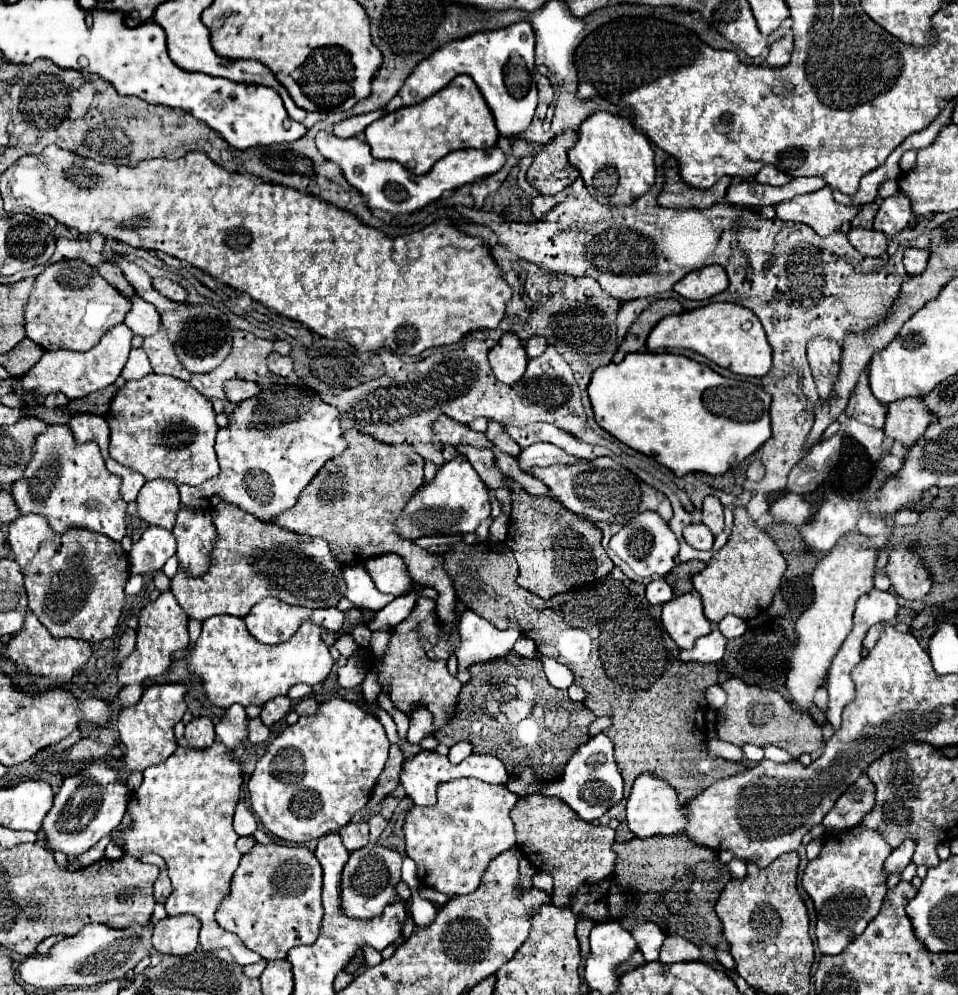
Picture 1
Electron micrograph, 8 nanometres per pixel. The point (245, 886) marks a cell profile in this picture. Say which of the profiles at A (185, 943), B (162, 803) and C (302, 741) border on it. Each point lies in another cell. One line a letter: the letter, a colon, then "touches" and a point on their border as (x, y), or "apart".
A: apart
B: touches (228, 929)
C: touches (288, 843)

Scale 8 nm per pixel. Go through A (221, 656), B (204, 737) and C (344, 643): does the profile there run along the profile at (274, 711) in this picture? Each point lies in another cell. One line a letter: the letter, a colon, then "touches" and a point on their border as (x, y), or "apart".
A: touches (272, 697)
B: apart
C: apart

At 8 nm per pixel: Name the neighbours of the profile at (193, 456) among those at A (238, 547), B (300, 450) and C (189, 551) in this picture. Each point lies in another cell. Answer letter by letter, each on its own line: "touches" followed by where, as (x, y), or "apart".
A: apart
B: touches (217, 461)
C: apart

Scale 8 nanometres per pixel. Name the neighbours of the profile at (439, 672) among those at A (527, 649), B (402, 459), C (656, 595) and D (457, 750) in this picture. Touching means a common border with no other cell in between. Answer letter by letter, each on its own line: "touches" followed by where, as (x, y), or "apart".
A: apart
B: touches (436, 612)
C: apart
D: apart

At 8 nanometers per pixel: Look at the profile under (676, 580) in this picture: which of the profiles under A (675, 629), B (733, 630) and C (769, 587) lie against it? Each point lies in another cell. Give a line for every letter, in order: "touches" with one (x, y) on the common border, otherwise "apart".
A: touches (684, 593)
B: apart
C: touches (697, 574)

